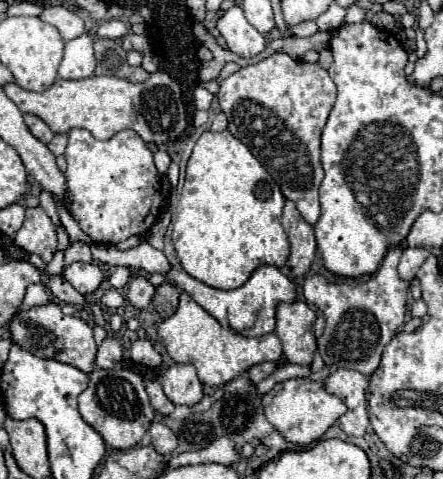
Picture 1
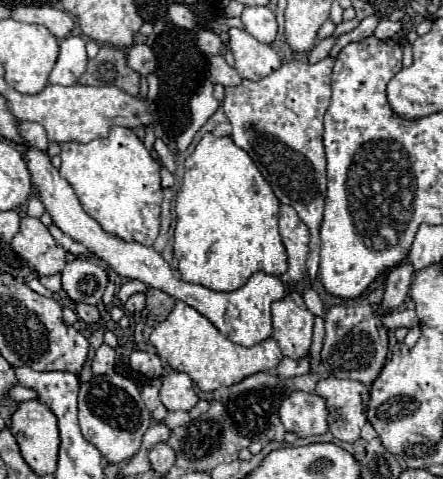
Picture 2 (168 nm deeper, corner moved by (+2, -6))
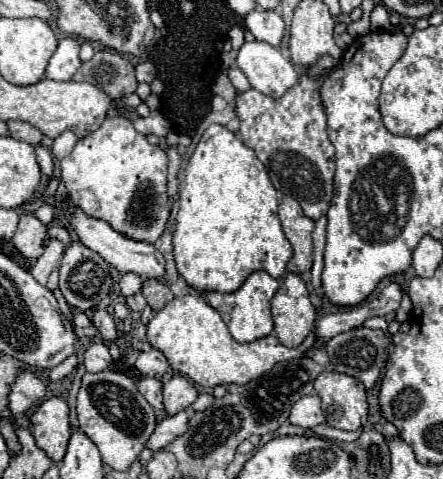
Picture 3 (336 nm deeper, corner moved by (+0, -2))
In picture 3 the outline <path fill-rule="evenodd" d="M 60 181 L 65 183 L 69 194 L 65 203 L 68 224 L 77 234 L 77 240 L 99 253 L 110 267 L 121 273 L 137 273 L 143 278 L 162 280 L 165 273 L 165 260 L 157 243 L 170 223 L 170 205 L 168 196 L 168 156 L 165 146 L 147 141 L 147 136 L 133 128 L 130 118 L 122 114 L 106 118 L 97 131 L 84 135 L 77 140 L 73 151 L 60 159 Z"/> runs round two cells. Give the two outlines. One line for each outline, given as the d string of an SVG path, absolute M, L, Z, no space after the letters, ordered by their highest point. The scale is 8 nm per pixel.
M122 114L106 118L97 131L77 140L73 151L60 159L60 181L69 194L67 203L92 219L103 220L120 235L157 245L170 223L168 156L165 146L147 141Z
M65 203L64 208L68 224L77 234L77 240L92 251L99 253L110 267L118 269L123 274L133 272L143 278L164 279L165 260L161 252L158 251L157 245L144 241L133 241L125 235L120 235L103 220L87 217L83 211L73 207L70 203Z

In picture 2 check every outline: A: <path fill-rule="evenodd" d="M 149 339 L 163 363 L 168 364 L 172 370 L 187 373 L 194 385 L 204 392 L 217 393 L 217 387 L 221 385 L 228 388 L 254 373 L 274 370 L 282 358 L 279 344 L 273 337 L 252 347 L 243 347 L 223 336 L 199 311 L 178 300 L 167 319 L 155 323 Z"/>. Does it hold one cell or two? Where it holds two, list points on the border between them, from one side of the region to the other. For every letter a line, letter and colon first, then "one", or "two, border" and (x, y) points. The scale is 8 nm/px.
A: one

